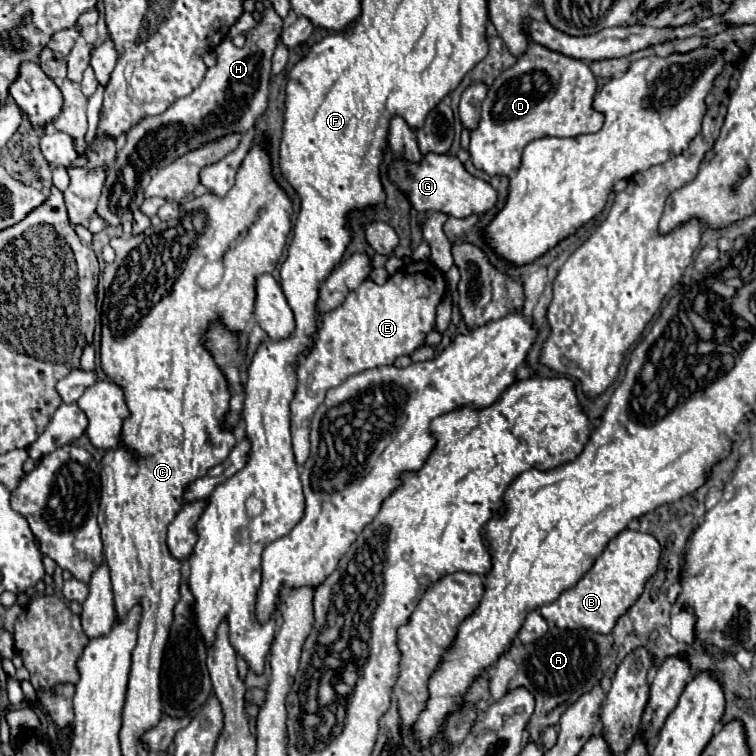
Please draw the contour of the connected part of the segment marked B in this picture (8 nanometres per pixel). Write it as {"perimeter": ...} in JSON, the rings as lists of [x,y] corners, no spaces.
{"perimeter":[[[626,528],[620,532],[604,552],[596,558],[594,566],[578,580],[576,586],[564,590],[558,600],[540,608],[540,614],[554,622],[558,628],[590,628],[600,634],[608,634],[616,620],[638,600],[648,578],[658,570],[660,546],[652,534],[642,534]]]}

